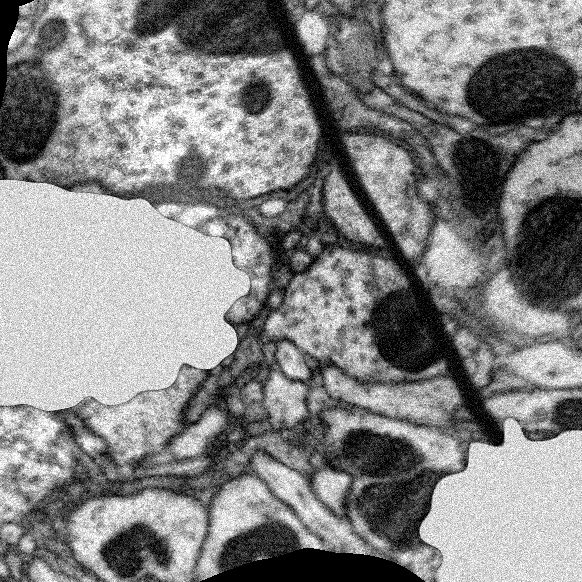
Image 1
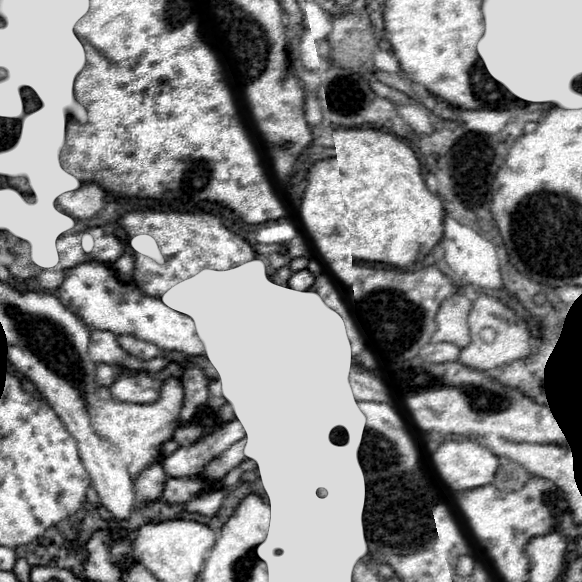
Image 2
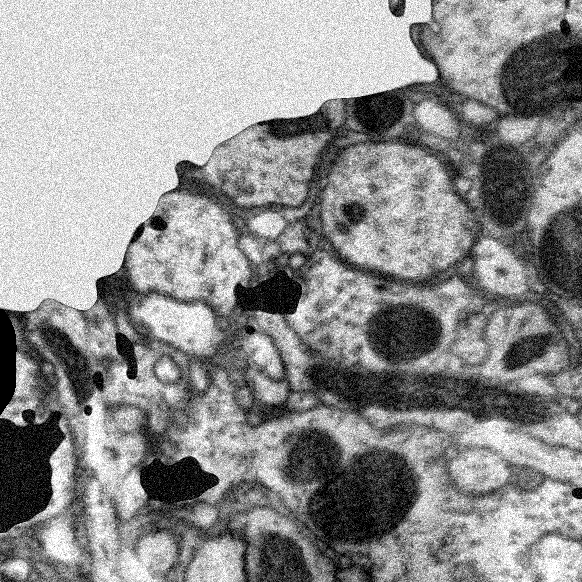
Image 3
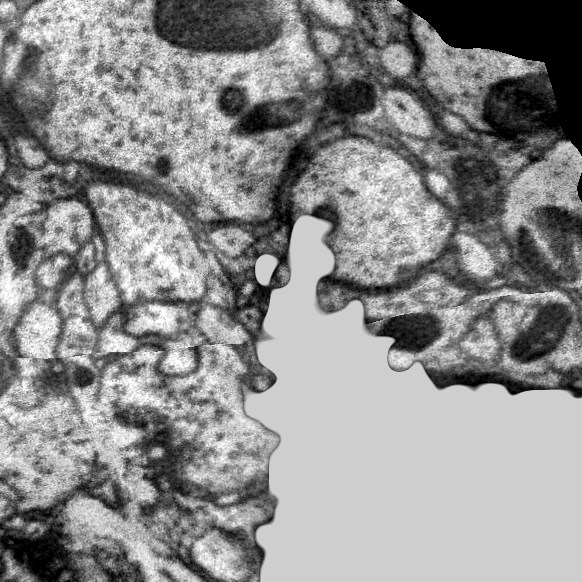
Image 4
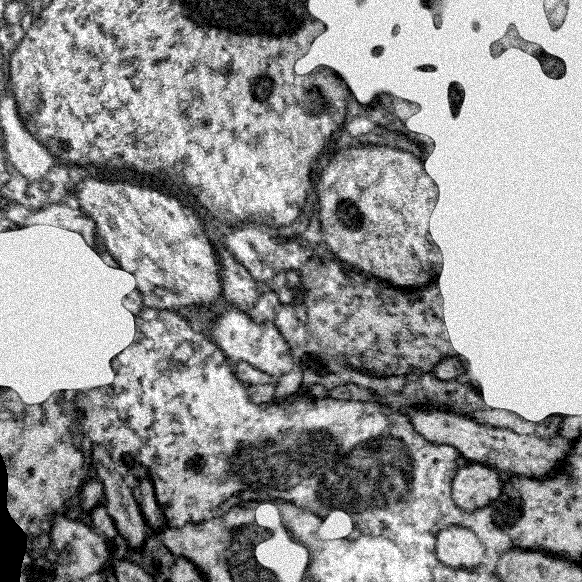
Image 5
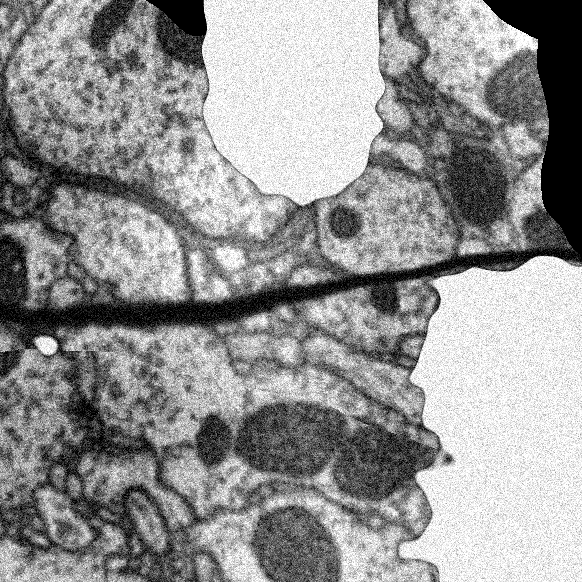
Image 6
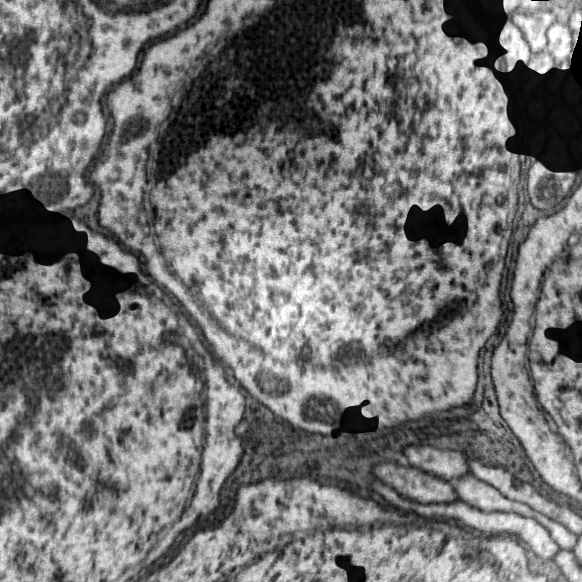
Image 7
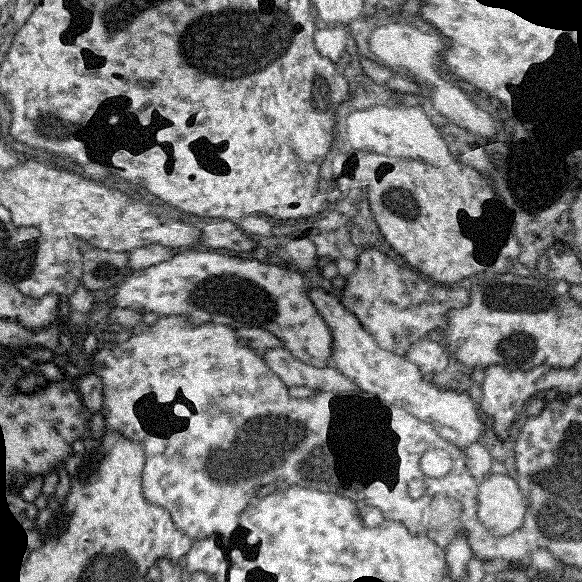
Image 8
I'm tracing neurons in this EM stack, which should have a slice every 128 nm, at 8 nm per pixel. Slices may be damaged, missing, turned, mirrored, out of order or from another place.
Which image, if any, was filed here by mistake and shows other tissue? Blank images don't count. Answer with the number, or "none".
7

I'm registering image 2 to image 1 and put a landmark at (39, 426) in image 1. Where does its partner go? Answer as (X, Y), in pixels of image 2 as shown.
(52, 443)

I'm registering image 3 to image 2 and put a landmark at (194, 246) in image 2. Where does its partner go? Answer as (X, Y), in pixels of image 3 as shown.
(187, 234)

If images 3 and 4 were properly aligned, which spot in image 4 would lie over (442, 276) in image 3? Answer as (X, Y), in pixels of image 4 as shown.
(408, 278)

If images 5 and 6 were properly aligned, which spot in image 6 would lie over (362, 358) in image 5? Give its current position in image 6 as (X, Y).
(334, 332)

